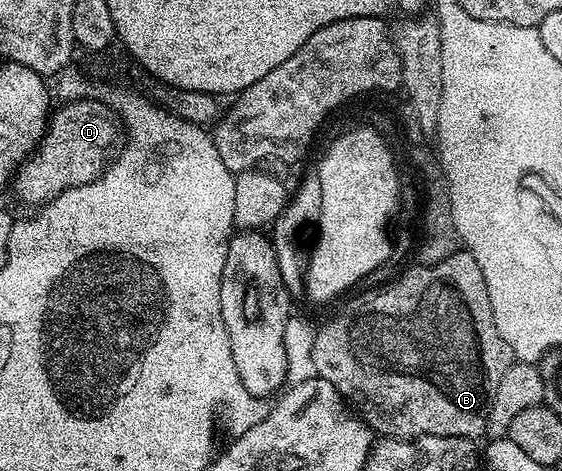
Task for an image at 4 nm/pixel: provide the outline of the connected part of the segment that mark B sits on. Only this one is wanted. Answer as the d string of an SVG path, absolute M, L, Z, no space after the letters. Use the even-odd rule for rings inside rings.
M460 250L436 264L414 267L376 292L353 297L328 324L318 325L313 342L315 376L333 385L380 437L460 436L475 440L486 433L497 386L513 363L511 351L493 322L489 290L471 252Z

